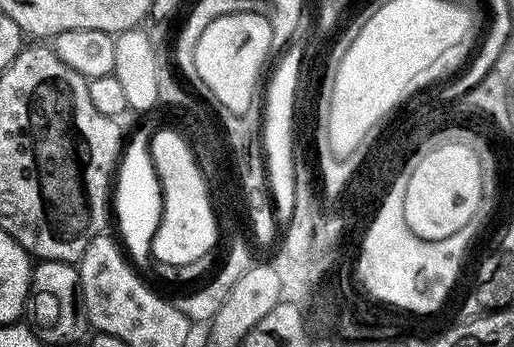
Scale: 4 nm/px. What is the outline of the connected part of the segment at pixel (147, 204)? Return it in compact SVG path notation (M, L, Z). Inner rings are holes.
M149 130L138 131L134 140L125 144L116 168L116 186L112 191L112 211L116 219L118 215L118 227L122 230L121 242L125 254L135 264L151 262L150 243L162 220L162 184L158 181L154 162L150 159L150 136Z

